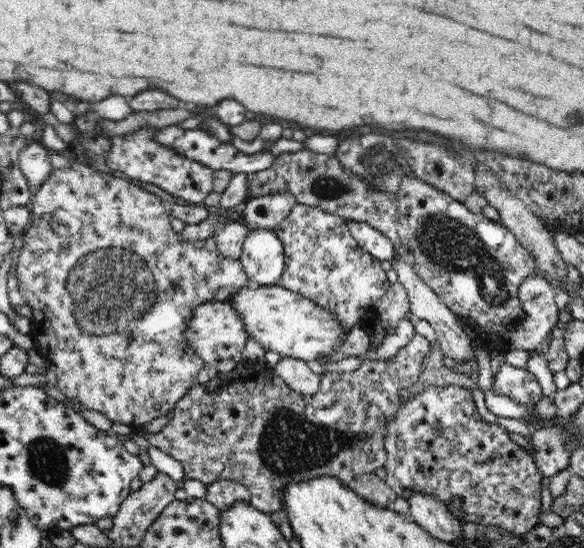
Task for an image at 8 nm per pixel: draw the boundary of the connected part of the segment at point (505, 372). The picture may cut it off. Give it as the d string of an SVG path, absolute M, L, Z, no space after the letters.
M506 363L496 371L492 391L496 395L510 397L516 403L529 407L533 407L543 396L534 375Z

